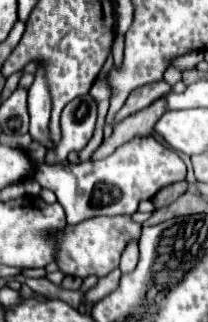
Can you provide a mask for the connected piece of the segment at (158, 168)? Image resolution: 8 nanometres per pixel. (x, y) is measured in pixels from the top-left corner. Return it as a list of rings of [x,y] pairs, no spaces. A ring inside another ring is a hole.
[[[148,136],[134,138],[130,144],[124,144],[104,160],[88,160],[74,166],[68,162],[40,166],[34,178],[42,188],[48,188],[58,196],[58,202],[66,210],[68,224],[74,226],[96,216],[134,214],[140,200],[150,200],[160,188],[184,180],[186,164],[172,148]]]

